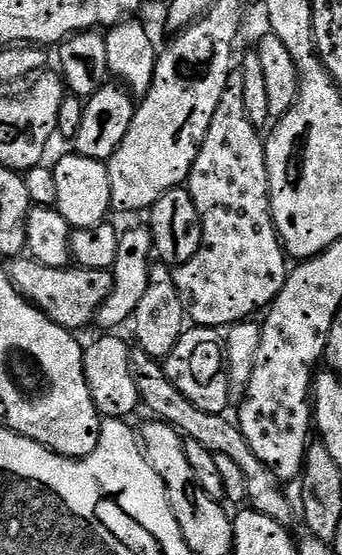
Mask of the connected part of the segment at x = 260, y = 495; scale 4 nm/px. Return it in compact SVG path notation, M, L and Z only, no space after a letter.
M141 375L137 378L137 386L141 392L144 408L149 408L153 412L150 414L156 420L167 422L188 440L203 443L203 447L207 447L207 451L211 451L214 455L227 455L227 459L236 463L247 479L248 508L259 511L279 523L292 526L294 524L295 505L294 502L293 505L289 502L289 497L285 494L286 486L269 470L267 463L263 463L263 459L259 459L259 455L255 455L255 451L251 451L241 426L237 424L236 420L229 418L228 421L228 416L203 411L203 407L195 407L195 403L191 403L191 399L187 399L187 395L183 395L183 391L172 387L161 389L163 381L160 376L157 377Z

